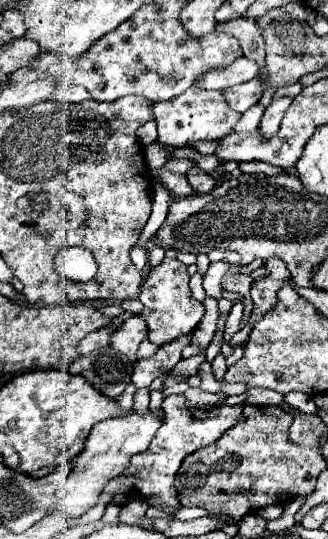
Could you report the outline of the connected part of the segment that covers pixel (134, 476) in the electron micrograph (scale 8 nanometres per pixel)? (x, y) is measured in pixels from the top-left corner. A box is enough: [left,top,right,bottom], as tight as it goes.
[100,394,244,514]

